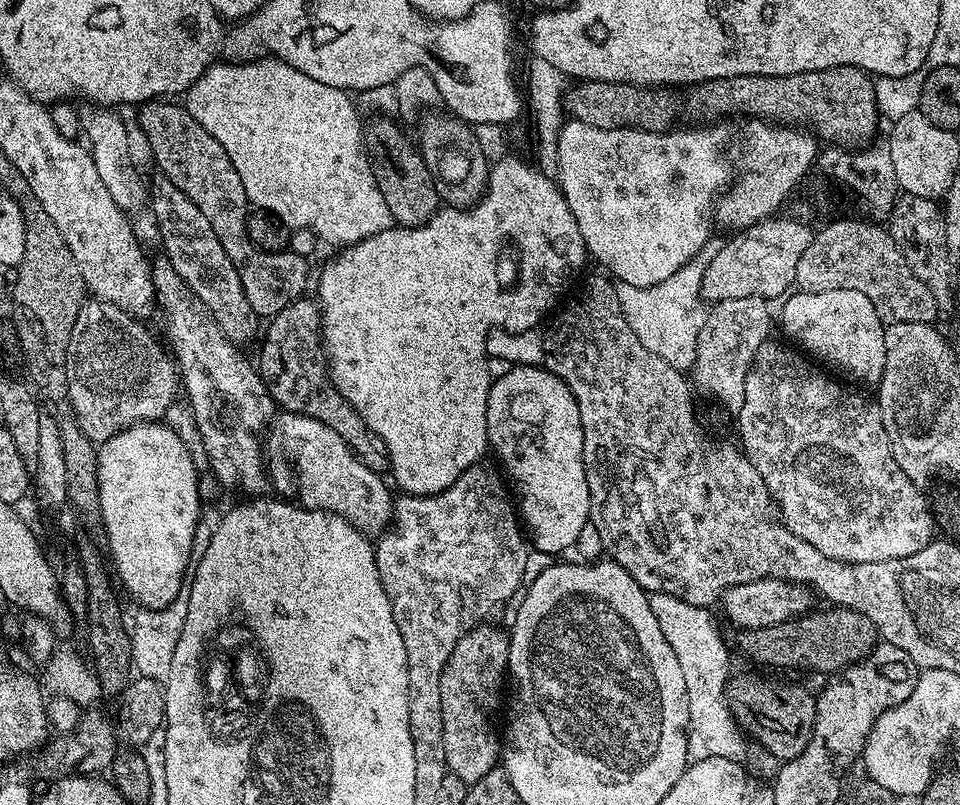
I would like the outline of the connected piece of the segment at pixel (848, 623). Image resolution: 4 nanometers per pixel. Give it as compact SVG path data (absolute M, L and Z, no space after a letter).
M824 606L821 612L816 610L811 614L798 616L795 620L787 620L778 626L746 628L739 636L741 650L749 652L760 664L772 663L780 668L813 668L816 672L828 672L827 674L839 674L850 665L857 664L859 660L865 660L878 643L878 633L870 618L852 608L839 606Z

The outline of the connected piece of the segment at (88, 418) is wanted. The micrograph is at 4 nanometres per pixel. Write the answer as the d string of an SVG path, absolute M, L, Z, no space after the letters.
M88 298L82 310L78 310L74 330L70 330L70 346L66 350L66 400L72 403L71 415L82 434L86 434L86 438L90 438L97 446L117 436L123 428L164 418L176 400L176 392L178 396L181 391L182 381L177 365L167 351L164 353L152 341L151 334L140 324L143 323L137 317L123 312L118 306L105 300Z

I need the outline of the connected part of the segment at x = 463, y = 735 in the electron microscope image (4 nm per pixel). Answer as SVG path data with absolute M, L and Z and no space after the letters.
M485 622L483 624L478 624L472 627L469 627L467 631L465 631L464 635L460 637L460 641L458 642L458 646L454 646L454 654L450 654L450 662L446 662L446 670L442 672L442 682L440 685L442 686L442 722L444 723L444 745L446 746L446 762L448 763L448 770L451 775L457 776L458 778L462 778L462 782L466 785L471 786L474 782L478 782L478 778L482 778L486 774L490 774L490 770L494 767L497 767L498 761L502 756L502 736L496 733L496 719L500 716L500 699L504 696L504 680L506 684L506 677L509 675L508 670L508 659L510 658L510 636L507 631L504 632L500 628L495 628L495 623Z

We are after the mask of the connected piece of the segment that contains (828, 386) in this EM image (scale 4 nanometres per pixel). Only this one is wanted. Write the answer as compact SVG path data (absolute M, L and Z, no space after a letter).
M769 338L762 342L762 346L758 346L750 370L746 374L746 394L742 398L742 410L738 414L738 420L740 420L739 445L754 466L754 470L758 470L758 474L762 474L762 482L766 482L768 493L772 496L780 519L788 525L788 529L795 536L802 538L810 546L814 546L814 550L822 550L822 554L826 554L826 558L834 558L847 564L886 562L890 558L910 558L910 554L923 553L924 547L932 540L932 531L937 531L938 524L934 519L934 512L930 504L928 508L927 502L924 501L925 493L913 480L906 478L906 474L902 472L902 466L898 466L898 462L894 460L890 438L886 434L886 426L882 422L879 403L875 399L867 400L866 397L859 396L858 393L851 392L848 388L843 388L839 384L839 382L841 383L839 379L833 378L823 367L813 363L803 351L797 350L787 343L784 344L779 344L775 338Z

